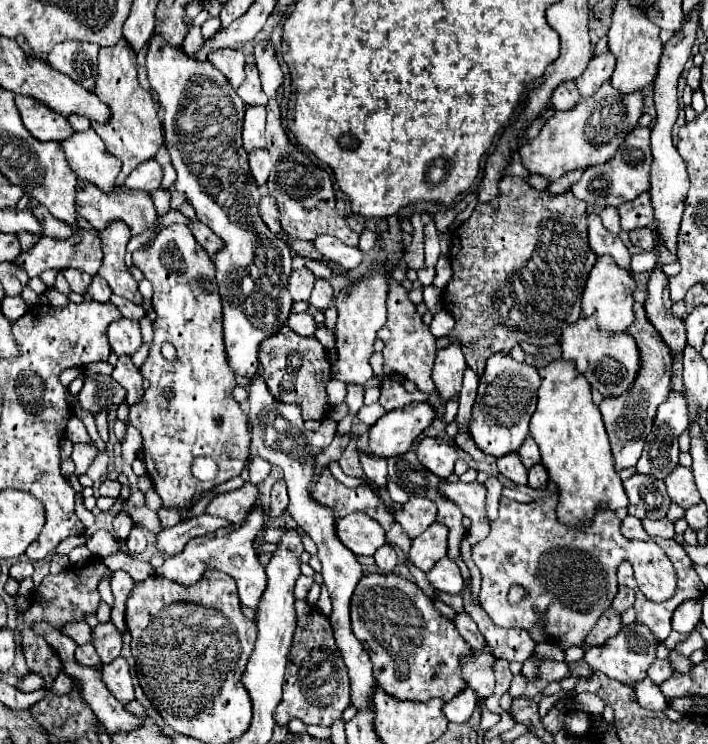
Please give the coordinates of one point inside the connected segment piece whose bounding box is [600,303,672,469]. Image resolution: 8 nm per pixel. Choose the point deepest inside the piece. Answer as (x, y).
(627, 419)

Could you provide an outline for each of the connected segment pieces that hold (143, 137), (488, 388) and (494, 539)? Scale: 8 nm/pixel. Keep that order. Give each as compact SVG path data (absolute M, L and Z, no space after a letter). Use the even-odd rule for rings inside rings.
M126 41L110 49L100 49L98 79L94 85L94 93L110 107L110 119L104 125L94 123L92 127L102 137L106 149L122 161L122 169L116 177L116 185L122 185L124 177L128 177L128 173L136 165L152 159L164 143L164 133L158 115L160 107L152 99L152 95L140 87L136 79L136 53L130 49L130 45L126 45Z
M496 353L486 363L484 377L480 379L478 395L472 407L470 433L480 451L492 457L514 453L522 447L528 435L528 423L536 409L536 389L540 385L538 371L528 363L518 363L512 357Z
M488 477L484 485L486 511L492 527L490 535L472 547L470 555L482 573L482 609L498 627L530 629L530 625L542 617L542 621L546 621L546 635L558 647L580 647L594 629L598 617L614 601L616 569L622 561L632 565L637 585L648 599L666 601L674 595L676 573L666 553L654 541L626 539L620 533L620 519L616 513L602 509L596 513L590 529L570 529L556 519L556 495L518 503L506 497L500 499L504 487L496 477ZM512 585L526 589L526 599L516 605L506 599Z

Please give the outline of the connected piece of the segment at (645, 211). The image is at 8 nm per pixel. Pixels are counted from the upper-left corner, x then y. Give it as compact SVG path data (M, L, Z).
M644 192L634 201L622 203L618 207L622 231L648 227L654 229L653 208L649 192Z

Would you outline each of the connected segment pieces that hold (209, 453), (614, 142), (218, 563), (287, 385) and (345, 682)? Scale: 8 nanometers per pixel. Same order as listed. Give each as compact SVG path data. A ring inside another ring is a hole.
M166 225L158 231L148 249L138 249L132 253L132 263L144 273L144 277L154 287L152 307L156 311L154 325L154 343L150 345L150 355L144 361L140 373L150 381L142 401L130 407L130 421L142 433L142 455L146 455L146 471L154 483L156 493L162 497L164 507L186 507L192 495L212 489L214 485L226 483L232 477L238 477L248 459L250 447L250 431L248 417L242 413L240 405L232 397L232 389L236 387L234 371L226 361L224 339L222 339L222 301L216 283L216 267L208 253L194 241L192 231L186 225ZM164 341L170 341L176 347L178 361L168 363L160 347ZM196 457L212 457L218 463L218 475L214 481L202 483L192 477L190 465Z
M606 81L606 85L602 85L594 97L590 97L590 101L580 101L570 111L556 111L546 121L540 135L518 149L522 165L530 175L540 175L554 183L570 171L606 163L626 141L626 135L638 125L644 107L642 97L644 95L640 91L622 97L622 93L618 93Z
M256 501L254 509L250 509L246 521L238 529L234 525L228 525L226 529L218 529L216 533L190 541L190 545L186 545L186 549L180 555L168 557L164 565L158 569L158 573L180 585L194 585L202 577L202 573L206 573L206 569L220 569L228 573L230 577L234 577L234 581L238 583L238 595L242 605L256 611L260 595L266 589L266 573L264 573L264 567L258 563L258 555L252 545L258 533L262 533L264 529L264 515L266 511L262 501Z
M284 325L276 335L260 343L260 365L266 387L276 401L298 405L304 421L322 421L326 417L326 383L332 379L332 365L326 359L326 349L316 337L300 337L288 325Z
M296 601L298 627L294 633L294 645L288 657L284 697L276 707L274 721L278 725L288 725L290 719L298 717L306 725L330 727L340 719L342 711L350 705L350 679L342 657L334 645L334 633L328 617L324 617L314 605L306 601Z

